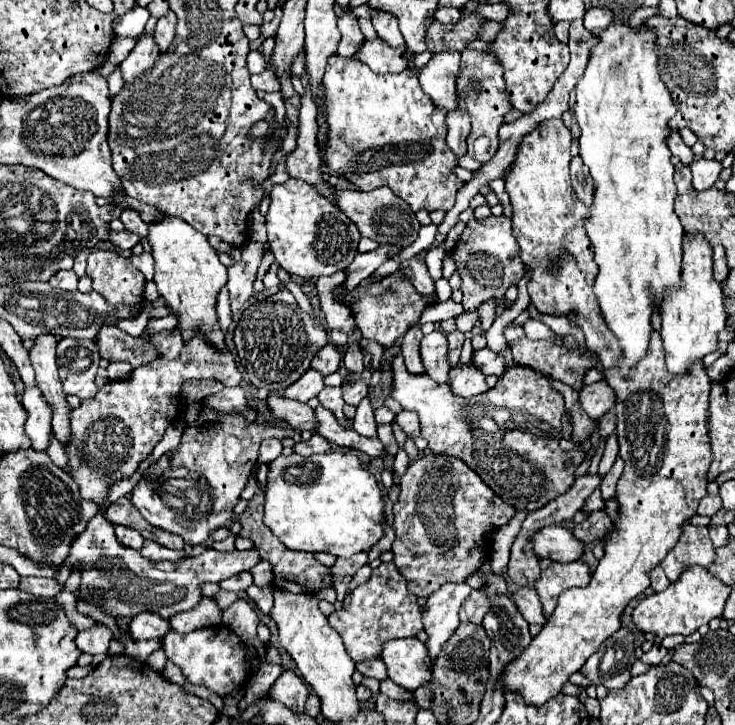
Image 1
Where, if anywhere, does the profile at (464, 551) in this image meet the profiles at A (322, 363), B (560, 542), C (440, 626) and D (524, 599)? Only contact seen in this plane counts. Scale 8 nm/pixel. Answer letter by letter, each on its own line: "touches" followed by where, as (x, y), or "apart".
A: apart
B: apart
C: touches (444, 584)
D: apart

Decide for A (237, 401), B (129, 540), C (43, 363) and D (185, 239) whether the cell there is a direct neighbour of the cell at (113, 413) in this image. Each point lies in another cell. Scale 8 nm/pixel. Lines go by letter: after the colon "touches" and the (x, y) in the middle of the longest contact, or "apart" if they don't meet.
A: touches (231, 386)
B: apart
C: touches (69, 426)
D: touches (205, 336)

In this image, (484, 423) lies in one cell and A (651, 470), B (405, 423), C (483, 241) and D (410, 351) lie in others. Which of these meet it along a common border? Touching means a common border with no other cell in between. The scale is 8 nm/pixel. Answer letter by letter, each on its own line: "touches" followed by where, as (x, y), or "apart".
A: apart
B: touches (420, 428)
C: apart
D: touches (407, 368)

